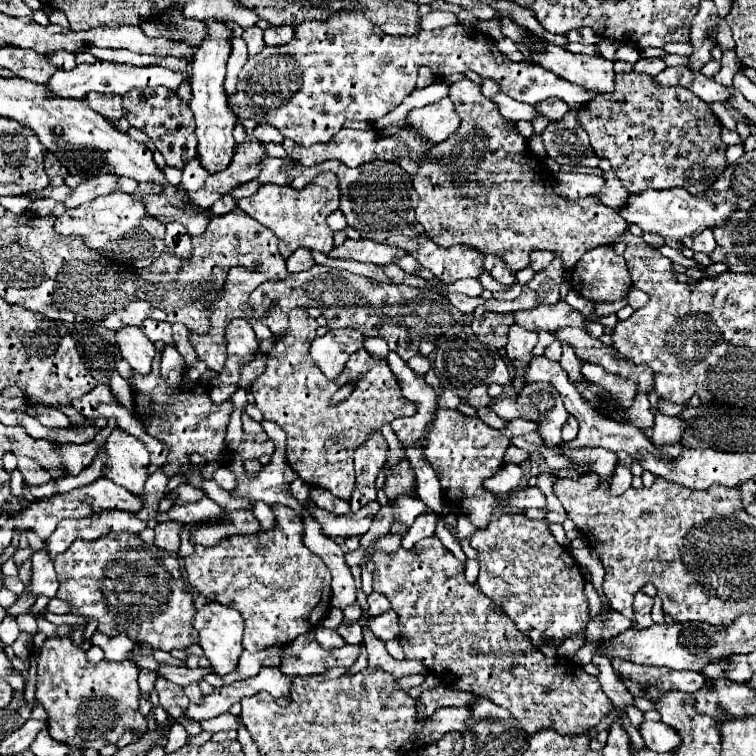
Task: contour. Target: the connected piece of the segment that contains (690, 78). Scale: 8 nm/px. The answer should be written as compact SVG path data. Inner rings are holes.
M668 67L656 77L656 81L660 85L682 85L682 87L690 89L696 97L700 97L702 101L708 101L708 103L728 105L728 99L730 99L728 87L718 85L710 77L702 75L700 71L692 71L688 67Z

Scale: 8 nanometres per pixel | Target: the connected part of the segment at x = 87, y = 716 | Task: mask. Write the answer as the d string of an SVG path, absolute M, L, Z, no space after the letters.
M50 637L38 655L36 699L48 713L48 733L52 739L74 745L102 749L116 743L120 735L132 729L138 735L148 731L146 719L138 713L138 667L132 661L98 665L86 661L84 651L66 637Z

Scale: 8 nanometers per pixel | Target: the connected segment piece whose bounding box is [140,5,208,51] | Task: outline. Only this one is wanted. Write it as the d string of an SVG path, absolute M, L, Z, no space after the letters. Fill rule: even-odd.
M170 5L160 17L150 17L150 19L142 19L140 29L148 35L148 37L164 37L170 41L184 41L192 47L192 51L196 51L206 33L208 27L206 23L198 21L198 19L188 19L180 7Z

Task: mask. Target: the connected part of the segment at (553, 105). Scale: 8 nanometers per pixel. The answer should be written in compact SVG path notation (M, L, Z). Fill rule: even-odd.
M550 97L542 103L538 103L536 109L540 115L546 115L550 121L560 121L570 111L570 105L558 97Z

